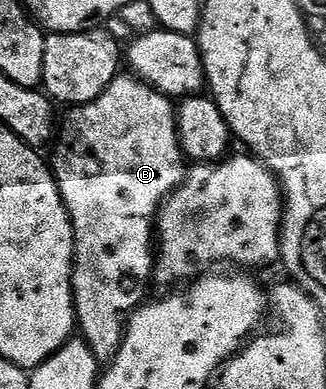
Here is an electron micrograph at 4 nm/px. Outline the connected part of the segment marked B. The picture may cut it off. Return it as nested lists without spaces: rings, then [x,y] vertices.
[[[121,73],[117,75],[116,80],[112,82],[112,84],[101,93],[100,96],[97,97],[94,101],[90,101],[89,103],[85,103],[83,105],[77,106],[75,109],[69,110],[72,111],[68,115],[68,120],[64,123],[64,132],[60,135],[60,144],[56,147],[56,152],[53,153],[52,159],[50,155],[50,166],[52,168],[52,174],[56,176],[56,184],[58,185],[58,189],[60,190],[60,196],[62,197],[62,201],[64,202],[64,207],[68,211],[68,217],[72,221],[72,232],[74,233],[74,241],[76,242],[76,258],[72,265],[72,299],[76,302],[76,321],[78,324],[79,334],[82,336],[85,343],[87,343],[89,349],[94,353],[94,357],[96,358],[96,362],[101,365],[107,365],[111,363],[112,358],[116,356],[118,353],[118,349],[122,345],[122,341],[124,340],[124,328],[126,326],[126,317],[131,315],[133,311],[136,310],[137,307],[141,306],[145,302],[146,296],[144,294],[148,291],[148,282],[152,279],[152,255],[154,259],[154,220],[158,214],[158,208],[161,203],[164,202],[165,199],[168,198],[169,195],[172,194],[173,191],[176,190],[177,187],[180,186],[181,183],[184,182],[184,176],[186,174],[186,166],[184,167],[184,163],[186,164],[186,156],[180,146],[180,129],[178,126],[178,111],[174,106],[172,107],[173,100],[169,98],[169,96],[164,95],[161,91],[156,91],[152,88],[149,83],[145,83],[142,79],[137,79],[135,75],[131,73]]]

